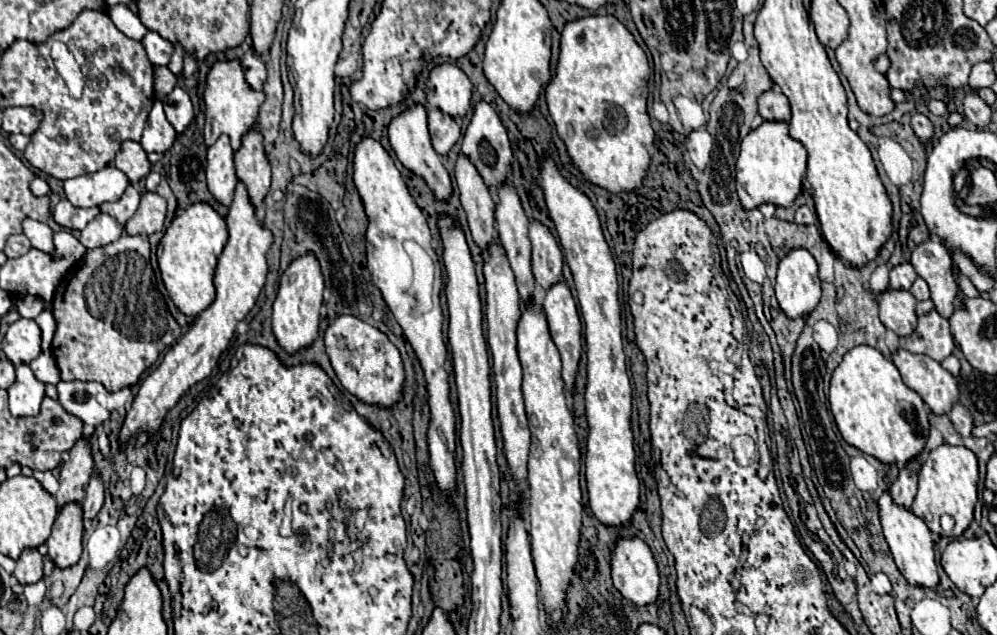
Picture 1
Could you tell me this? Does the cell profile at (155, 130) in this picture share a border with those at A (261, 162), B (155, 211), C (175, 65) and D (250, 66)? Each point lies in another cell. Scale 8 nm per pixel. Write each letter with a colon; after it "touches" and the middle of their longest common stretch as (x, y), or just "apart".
A: apart
B: apart
C: apart
D: apart

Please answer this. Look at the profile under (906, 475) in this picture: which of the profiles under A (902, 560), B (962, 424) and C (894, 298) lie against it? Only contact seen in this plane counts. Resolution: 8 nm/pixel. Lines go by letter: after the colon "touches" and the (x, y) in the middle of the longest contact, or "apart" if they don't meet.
A: touches (897, 504)
B: apart
C: apart

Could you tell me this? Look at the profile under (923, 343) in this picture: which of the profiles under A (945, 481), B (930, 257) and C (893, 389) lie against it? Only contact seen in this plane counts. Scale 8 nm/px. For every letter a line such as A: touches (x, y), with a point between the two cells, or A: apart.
A: apart
B: touches (940, 314)
C: apart

